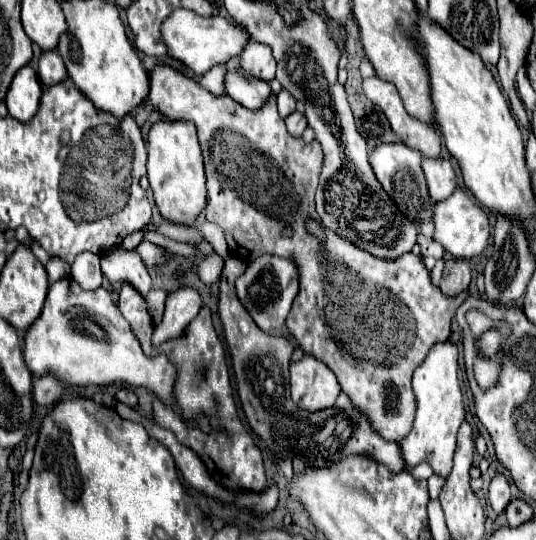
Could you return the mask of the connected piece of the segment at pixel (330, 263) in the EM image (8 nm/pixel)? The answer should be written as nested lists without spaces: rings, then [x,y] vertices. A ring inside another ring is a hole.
[[[156,66],[150,72],[148,100],[168,120],[186,120],[196,124],[208,180],[206,220],[222,228],[230,252],[244,262],[252,262],[260,254],[276,254],[296,262],[300,290],[286,318],[290,334],[296,338],[304,354],[324,360],[326,366],[330,366],[342,392],[346,392],[352,404],[368,416],[374,430],[382,438],[398,442],[410,432],[414,422],[416,408],[410,386],[412,372],[422,364],[434,344],[450,338],[452,318],[456,308],[468,298],[468,292],[448,298],[432,284],[420,256],[404,254],[398,260],[376,258],[322,226],[320,216],[314,210],[314,192],[324,152],[316,140],[306,144],[302,138],[296,138],[286,130],[284,118],[276,110],[274,92],[260,110],[248,110],[228,96],[210,94],[196,80],[172,70],[170,66]],[[308,218],[316,220],[324,230],[324,244],[306,230]],[[286,228],[292,230],[292,236],[284,236]]]

